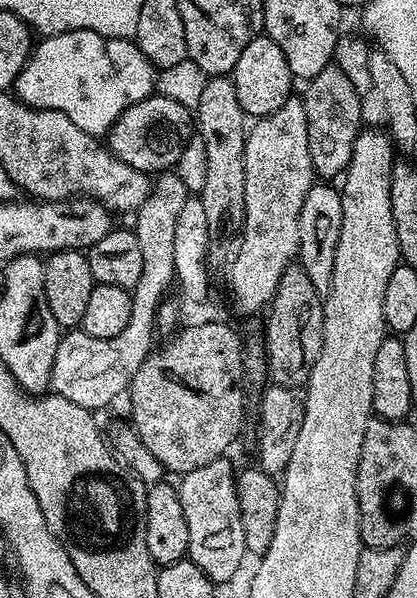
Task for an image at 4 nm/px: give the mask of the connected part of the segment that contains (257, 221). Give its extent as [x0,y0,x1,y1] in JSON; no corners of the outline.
[230,94,315,316]

